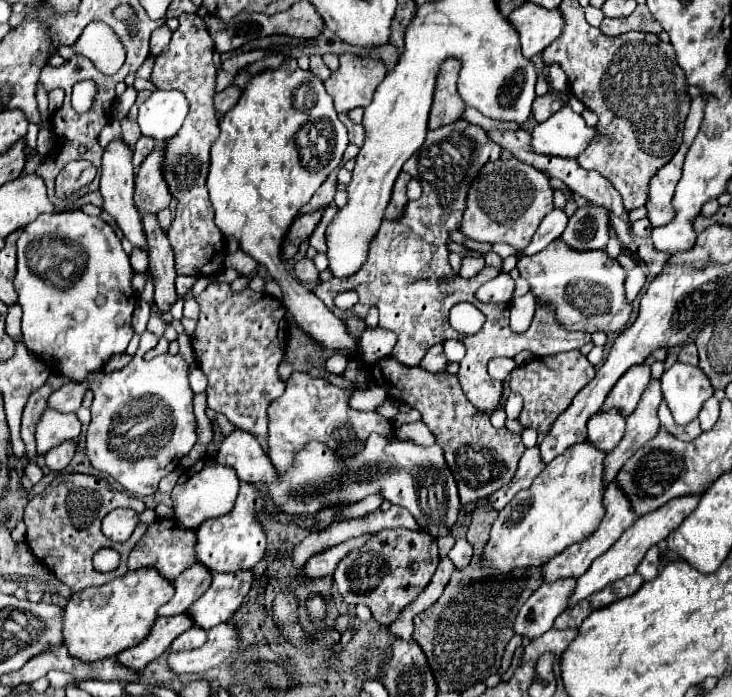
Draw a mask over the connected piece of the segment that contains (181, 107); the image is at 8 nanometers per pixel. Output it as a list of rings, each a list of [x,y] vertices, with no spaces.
[[[153,91],[145,103],[139,105],[137,123],[141,127],[141,135],[153,137],[155,141],[171,139],[183,125],[187,117],[187,99],[179,91]]]

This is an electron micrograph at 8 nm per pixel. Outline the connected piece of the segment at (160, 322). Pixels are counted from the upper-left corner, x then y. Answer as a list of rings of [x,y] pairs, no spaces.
[[[151,307],[151,317],[149,317],[149,323],[147,323],[147,329],[149,329],[149,331],[153,331],[155,335],[163,337],[163,333],[165,333],[165,327],[167,327],[167,325],[169,325],[169,323],[167,323],[165,319],[161,319],[159,311],[157,311],[155,307]]]

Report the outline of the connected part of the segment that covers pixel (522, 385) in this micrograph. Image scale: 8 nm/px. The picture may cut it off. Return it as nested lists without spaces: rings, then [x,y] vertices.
[[[569,351],[569,353],[551,355],[551,357],[541,357],[521,367],[515,367],[509,377],[511,377],[509,379],[511,391],[523,395],[523,401],[525,401],[517,421],[523,427],[535,429],[537,433],[547,433],[555,423],[555,419],[571,405],[573,397],[595,377],[595,367],[579,351]]]

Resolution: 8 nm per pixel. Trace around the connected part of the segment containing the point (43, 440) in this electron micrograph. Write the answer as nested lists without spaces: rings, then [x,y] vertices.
[[[45,409],[35,425],[35,441],[39,455],[45,455],[49,449],[59,447],[65,439],[77,443],[79,437],[81,421],[75,413],[59,413],[55,409]]]

